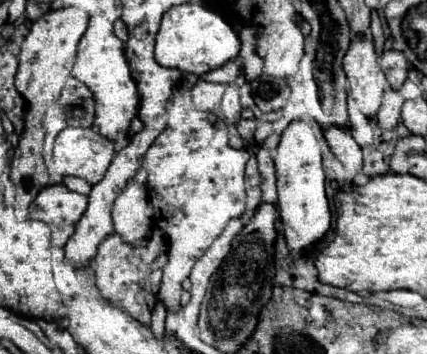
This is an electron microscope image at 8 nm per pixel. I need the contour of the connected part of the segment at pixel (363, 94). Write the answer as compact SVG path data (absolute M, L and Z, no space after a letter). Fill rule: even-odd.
M356 37L344 53L344 73L348 89L366 117L374 117L380 109L382 95L390 87L378 65L378 55L372 37Z

